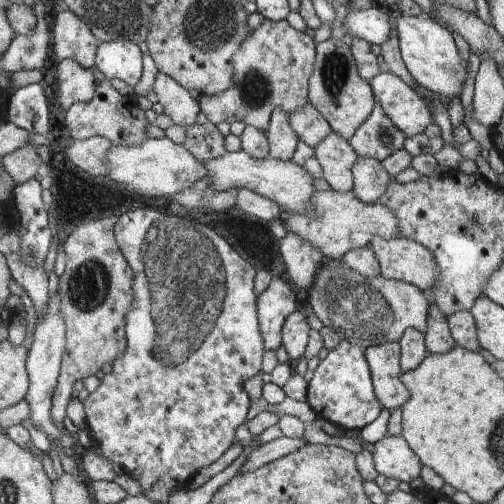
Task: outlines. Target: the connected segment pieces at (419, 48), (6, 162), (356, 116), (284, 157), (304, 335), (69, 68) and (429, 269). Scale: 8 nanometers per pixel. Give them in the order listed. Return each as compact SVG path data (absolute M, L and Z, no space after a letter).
M396 15L396 31L402 61L420 88L451 98L462 94L469 68L459 54L452 33L427 15Z
M28 143L2 157L3 169L12 178L14 186L25 184L35 178L38 168L43 163L37 149L37 146Z
M330 37L316 45L315 52L315 64L309 79L307 102L321 115L331 131L343 140L349 141L377 104L371 85L358 75L351 48L341 40Z
M277 110L272 117L272 124L266 132L269 143L269 157L281 162L293 160L299 139L292 131L289 116Z
M295 310L286 318L284 350L286 350L291 363L295 363L297 359L304 355L310 329L306 316L298 310Z
M65 59L56 62L58 72L55 80L58 81L58 104L61 109L68 111L73 105L78 103L91 102L94 93L94 76L92 69L82 67L74 59Z
M374 236L368 247L374 250L380 276L384 278L407 282L425 293L432 290L434 280L440 278L434 254L420 242L403 237L385 240Z

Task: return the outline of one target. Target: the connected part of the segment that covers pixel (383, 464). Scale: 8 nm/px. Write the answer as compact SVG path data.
M386 435L374 445L372 455L378 474L408 483L420 476L423 464L404 437Z

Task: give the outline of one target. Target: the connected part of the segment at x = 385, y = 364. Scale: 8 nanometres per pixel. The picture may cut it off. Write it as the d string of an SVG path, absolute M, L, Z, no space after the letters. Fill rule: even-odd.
M386 342L365 349L369 364L374 392L381 408L400 408L408 398L410 391L401 379L401 346L399 342Z

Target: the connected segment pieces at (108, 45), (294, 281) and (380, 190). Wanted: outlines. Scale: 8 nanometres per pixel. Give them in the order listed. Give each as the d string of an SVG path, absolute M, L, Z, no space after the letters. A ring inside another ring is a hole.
M127 39L100 42L97 47L95 67L106 79L119 79L135 87L142 76L140 48L138 44Z
M287 232L286 237L280 241L280 256L286 266L290 286L302 296L306 296L312 288L316 270L324 260L322 252L310 242L302 240L298 234Z
M358 157L352 166L353 190L357 200L362 203L376 203L386 192L389 175L379 161Z

